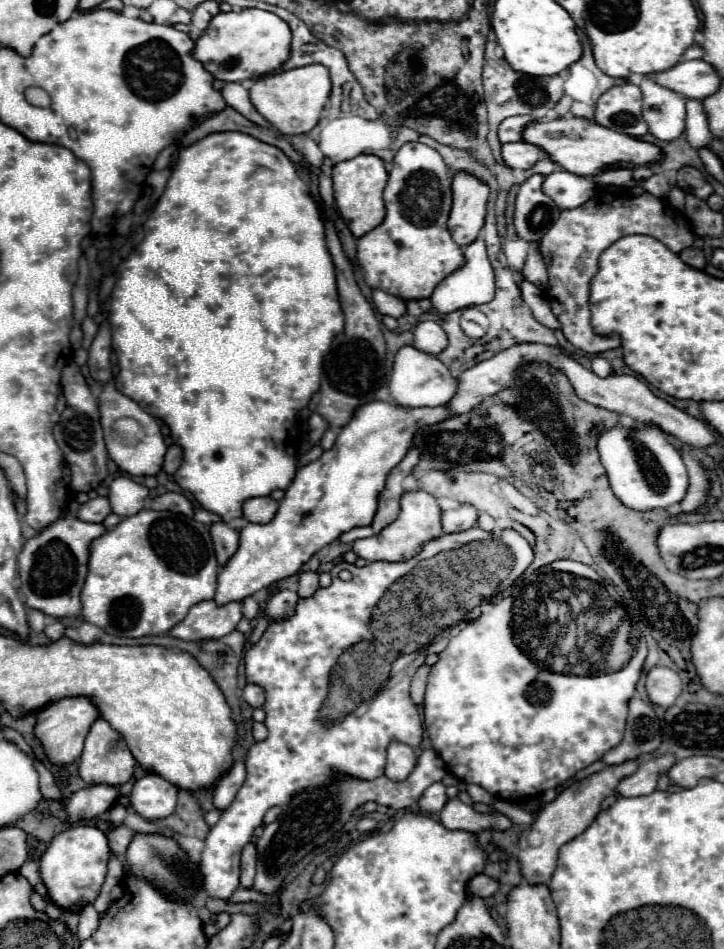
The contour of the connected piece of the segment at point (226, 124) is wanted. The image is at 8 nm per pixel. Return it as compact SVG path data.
M226 107L220 113L204 119L198 127L188 129L186 135L184 135L184 139L182 139L182 145L192 145L194 141L198 141L198 139L202 139L202 137L206 137L210 133L218 133L218 131L242 131L242 133L248 133L248 135L264 141L264 143L280 147L286 155L294 155L294 153L290 153L294 149L292 149L290 141L284 135L280 135L280 133L276 133L272 129L264 129L264 127L248 121L244 115L240 115L232 107Z

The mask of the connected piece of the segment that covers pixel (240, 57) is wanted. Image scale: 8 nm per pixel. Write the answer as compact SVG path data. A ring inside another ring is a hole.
M242 9L218 13L208 23L206 31L198 37L192 57L220 81L258 79L276 71L290 57L290 27L274 13L262 9Z

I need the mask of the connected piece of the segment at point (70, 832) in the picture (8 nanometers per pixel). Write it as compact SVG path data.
M72 825L70 829L58 833L40 859L40 879L48 889L48 897L62 909L80 911L84 905L94 903L106 877L106 863L110 857L110 847L106 833L94 825Z

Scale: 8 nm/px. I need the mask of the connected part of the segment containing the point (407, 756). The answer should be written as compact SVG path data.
M392 741L388 745L388 763L386 763L386 777L394 779L394 781L404 781L410 771L416 767L416 753L414 747L400 743L400 741Z

